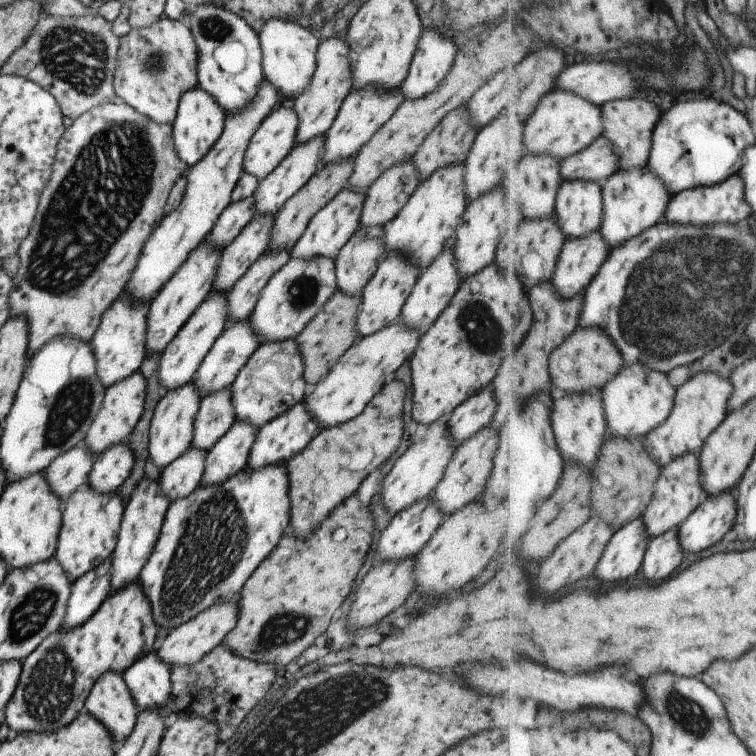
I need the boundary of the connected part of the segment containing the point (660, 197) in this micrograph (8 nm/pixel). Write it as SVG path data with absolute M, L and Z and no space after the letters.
M647 165L617 170L615 175L611 175L606 180L603 191L604 222L601 232L608 240L610 250L661 221L665 221L667 207L675 196L666 182Z

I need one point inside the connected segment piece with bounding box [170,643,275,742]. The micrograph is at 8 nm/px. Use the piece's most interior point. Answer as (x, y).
(222, 687)

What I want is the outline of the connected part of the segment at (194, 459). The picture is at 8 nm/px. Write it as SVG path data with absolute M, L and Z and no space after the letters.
M187 447L159 471L161 490L172 500L187 496L202 479L206 452Z

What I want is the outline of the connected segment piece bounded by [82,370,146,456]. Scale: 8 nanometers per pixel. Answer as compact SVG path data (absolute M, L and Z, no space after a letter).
M137 370L106 388L100 409L97 411L82 442L94 456L114 444L126 442L127 436L129 436L143 412L145 387L144 376Z

